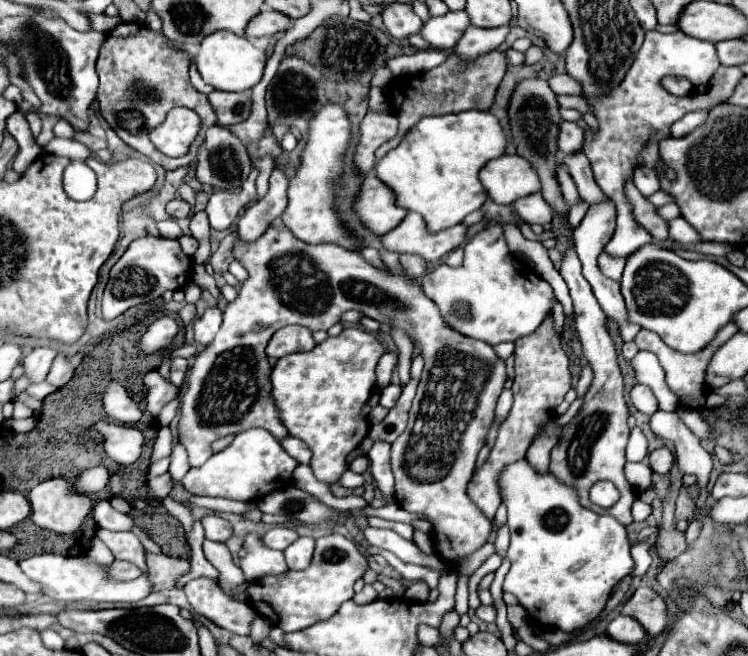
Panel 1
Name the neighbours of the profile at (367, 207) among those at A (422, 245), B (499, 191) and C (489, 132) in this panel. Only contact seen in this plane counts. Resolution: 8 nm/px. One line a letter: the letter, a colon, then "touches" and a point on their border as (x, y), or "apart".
A: touches (396, 225)
B: apart
C: touches (390, 189)

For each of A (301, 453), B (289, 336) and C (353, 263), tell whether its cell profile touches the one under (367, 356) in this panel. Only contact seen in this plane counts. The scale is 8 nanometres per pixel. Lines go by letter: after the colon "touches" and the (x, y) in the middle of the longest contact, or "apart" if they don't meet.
A: touches (305, 443)
B: touches (297, 352)
C: touches (276, 403)

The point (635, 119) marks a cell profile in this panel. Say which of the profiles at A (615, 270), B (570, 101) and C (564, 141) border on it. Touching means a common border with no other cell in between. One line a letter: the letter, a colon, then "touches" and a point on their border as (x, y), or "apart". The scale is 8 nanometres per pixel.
A: touches (613, 256)
B: touches (590, 105)
C: touches (583, 140)

